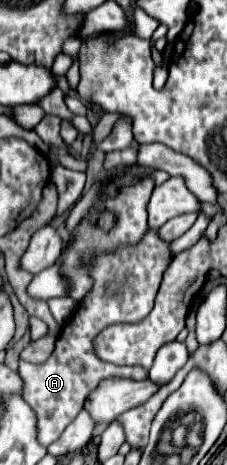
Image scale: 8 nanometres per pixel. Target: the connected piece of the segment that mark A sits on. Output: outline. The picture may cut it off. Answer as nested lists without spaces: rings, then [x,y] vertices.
[[[149,228],[145,232],[145,236],[135,246],[121,246],[115,252],[107,252],[107,254],[97,256],[93,260],[91,268],[89,268],[89,276],[93,278],[93,288],[79,302],[79,308],[73,314],[73,318],[63,326],[63,330],[61,330],[61,334],[55,342],[55,350],[49,356],[49,360],[43,362],[43,364],[19,362],[17,374],[23,380],[23,398],[33,408],[33,412],[37,416],[37,440],[39,440],[39,444],[49,446],[51,442],[55,442],[61,436],[61,432],[67,428],[67,424],[73,422],[75,416],[83,410],[85,398],[99,384],[99,380],[109,378],[109,376],[125,376],[125,378],[131,378],[131,380],[145,380],[147,378],[147,372],[141,366],[115,366],[115,364],[99,360],[93,352],[93,338],[97,336],[97,332],[101,332],[103,328],[107,328],[111,324],[133,324],[133,322],[143,320],[151,312],[155,294],[159,290],[159,284],[161,284],[161,276],[163,276],[165,268],[169,266],[171,258],[173,258],[173,254],[171,254],[169,242],[161,240],[157,230],[153,230],[153,228]]]

